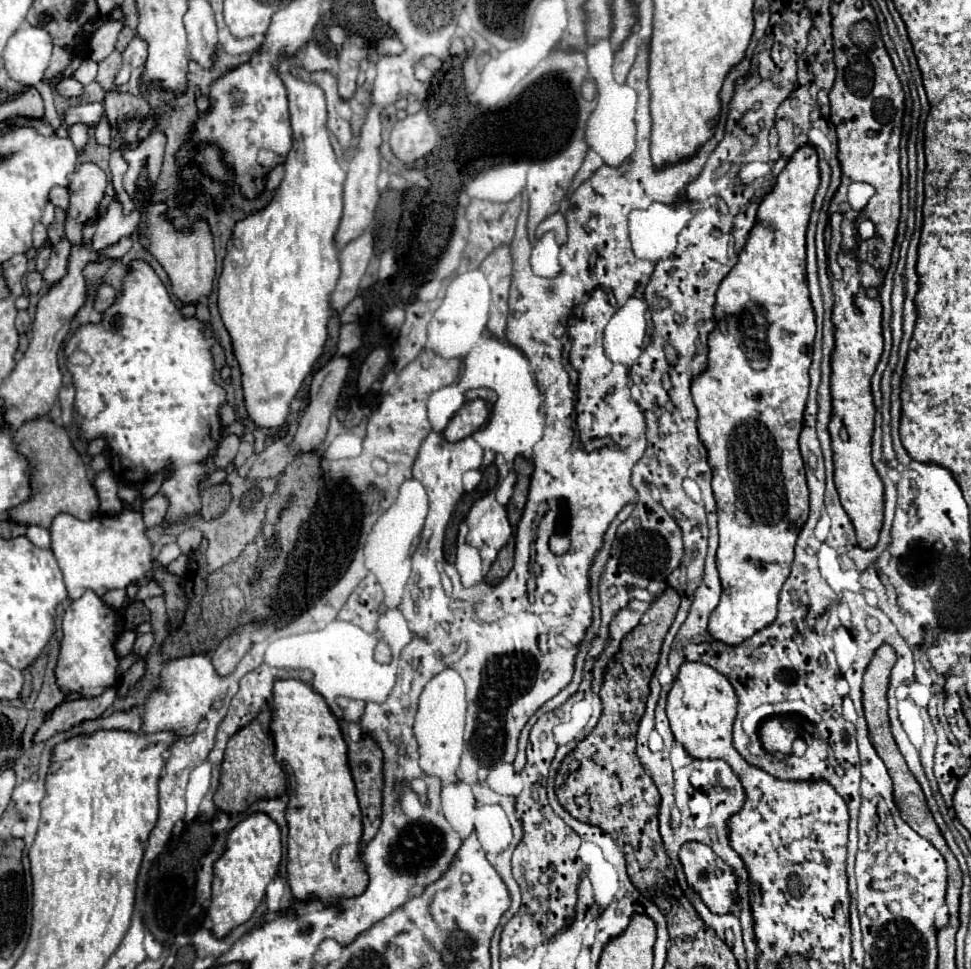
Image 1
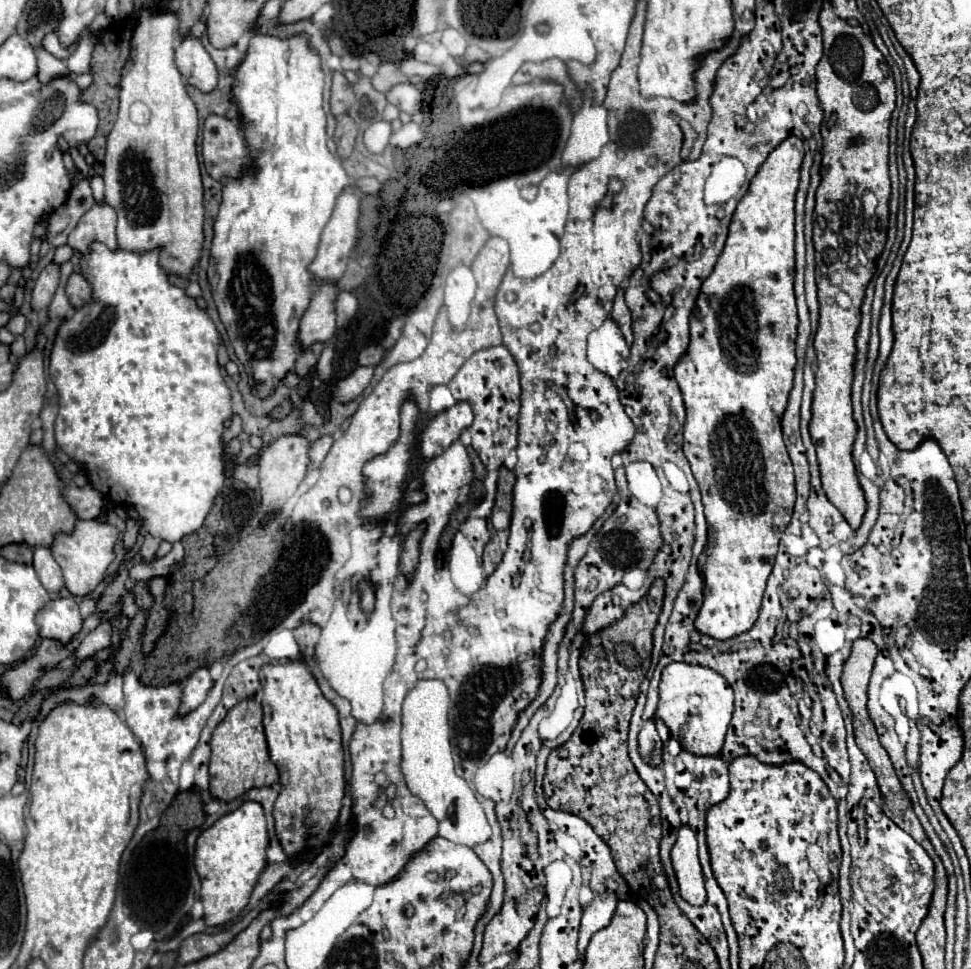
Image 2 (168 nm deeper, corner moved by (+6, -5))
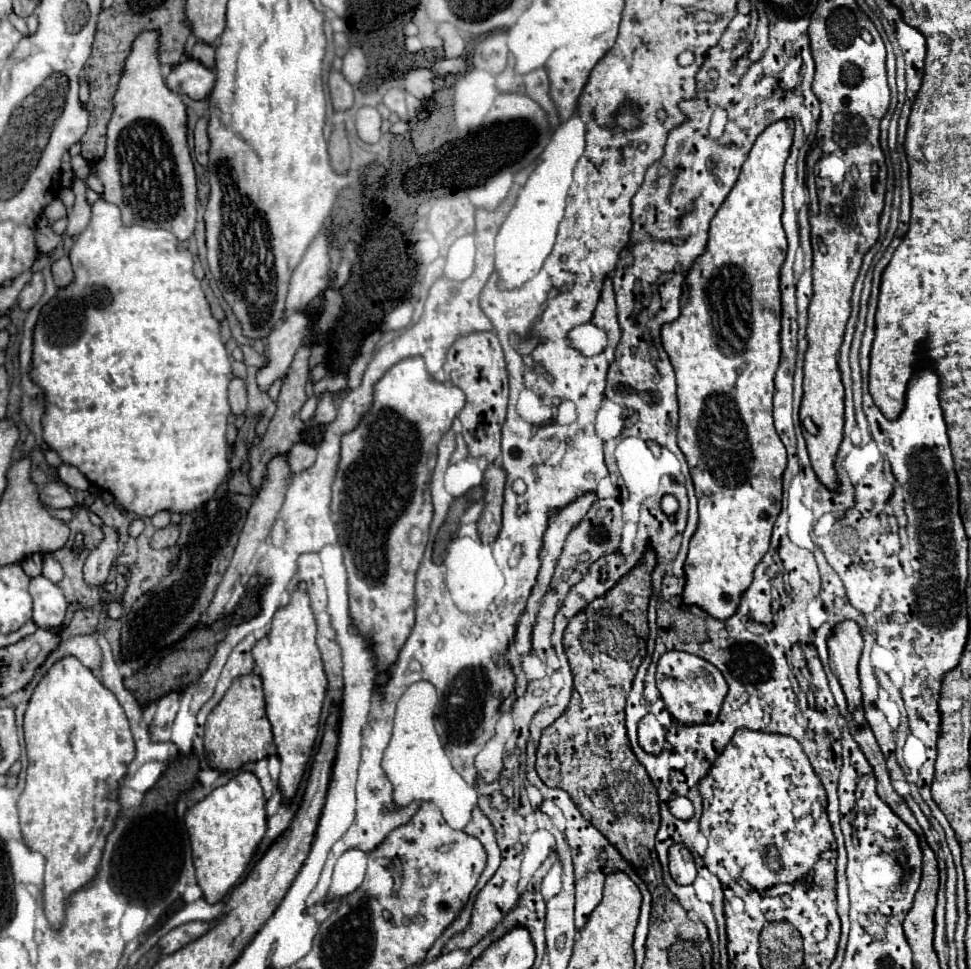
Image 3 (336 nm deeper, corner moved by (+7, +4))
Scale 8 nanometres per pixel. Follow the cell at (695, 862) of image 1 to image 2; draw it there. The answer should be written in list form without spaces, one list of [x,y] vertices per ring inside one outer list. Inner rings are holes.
[[[683,824],[677,834],[677,842],[671,850],[671,862],[675,868],[675,876],[679,882],[679,894],[689,904],[701,906],[705,904],[705,886],[703,872],[697,858],[697,838],[691,826]]]

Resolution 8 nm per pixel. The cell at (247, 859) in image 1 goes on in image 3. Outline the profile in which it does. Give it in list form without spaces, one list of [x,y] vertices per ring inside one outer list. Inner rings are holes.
[[[240,773],[228,785],[214,789],[206,799],[186,811],[192,857],[198,885],[208,903],[220,903],[242,877],[266,833],[266,799],[252,773]]]

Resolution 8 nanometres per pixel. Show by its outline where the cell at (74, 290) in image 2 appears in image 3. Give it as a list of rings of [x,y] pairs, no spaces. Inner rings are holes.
[[[62,257],[58,259],[54,265],[52,265],[52,275],[54,275],[54,281],[60,289],[68,287],[72,281],[74,281],[74,271],[72,271],[72,263],[68,257]]]

